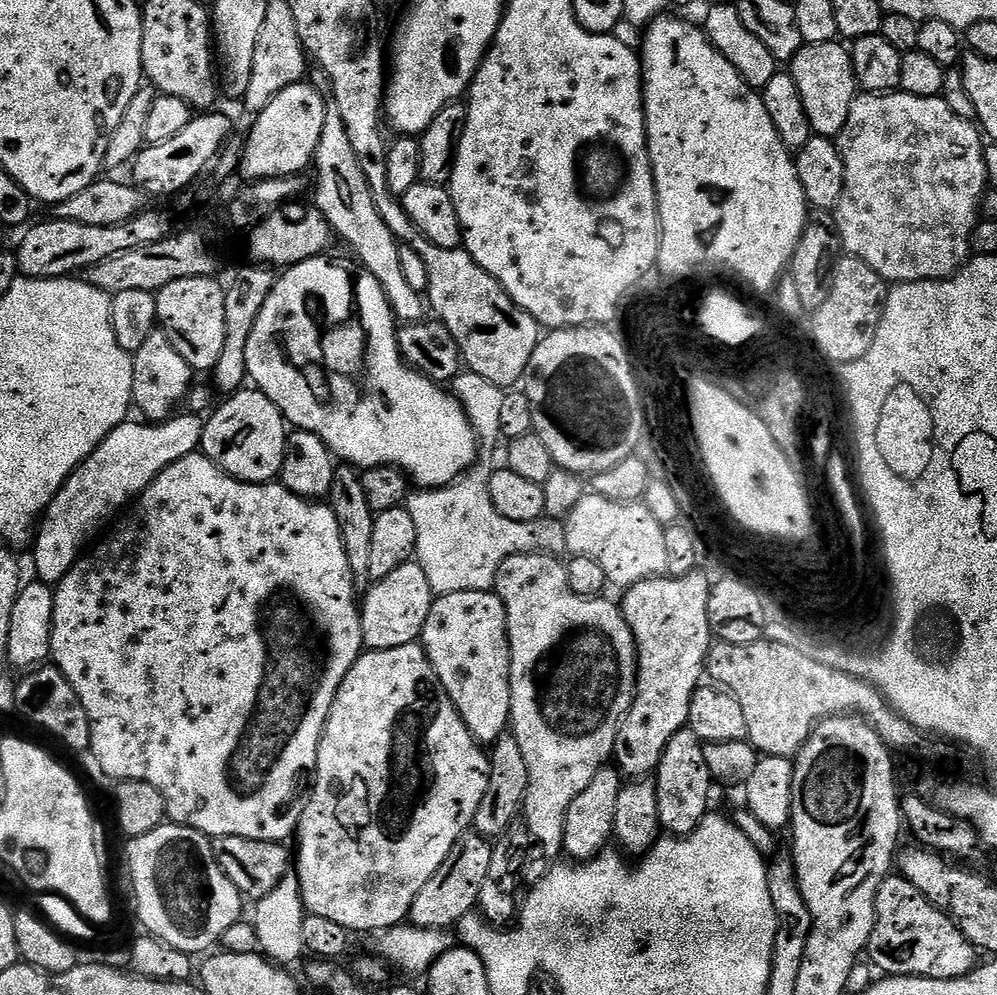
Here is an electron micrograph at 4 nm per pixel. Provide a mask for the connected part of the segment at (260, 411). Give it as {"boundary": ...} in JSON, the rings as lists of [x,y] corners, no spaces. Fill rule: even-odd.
{"boundary":[[[252,386],[231,393],[225,400],[228,401],[204,420],[204,433],[200,435],[203,455],[236,480],[247,484],[273,483],[282,470],[290,435],[284,416],[266,394]]]}

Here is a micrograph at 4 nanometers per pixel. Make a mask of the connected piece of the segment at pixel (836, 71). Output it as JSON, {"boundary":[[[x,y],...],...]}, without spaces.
{"boundary":[[[843,43],[805,44],[800,53],[790,61],[790,75],[802,94],[802,106],[806,106],[806,118],[813,133],[829,138],[839,137],[846,126],[850,106],[856,101],[858,85],[852,69],[852,53]]]}

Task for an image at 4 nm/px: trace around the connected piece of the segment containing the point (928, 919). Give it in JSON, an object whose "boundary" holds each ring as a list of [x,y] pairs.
{"boundary":[[[889,874],[881,884],[881,888],[877,892],[876,898],[876,925],[873,928],[873,933],[870,934],[870,940],[866,949],[866,956],[873,960],[878,967],[881,968],[881,973],[889,976],[921,976],[922,978],[962,978],[966,974],[970,974],[972,969],[977,967],[978,949],[975,948],[967,938],[962,934],[960,927],[957,926],[954,921],[950,919],[946,913],[941,912],[940,909],[935,908],[926,897],[920,895],[920,891],[915,888],[914,885],[905,880],[903,876],[899,874]]]}

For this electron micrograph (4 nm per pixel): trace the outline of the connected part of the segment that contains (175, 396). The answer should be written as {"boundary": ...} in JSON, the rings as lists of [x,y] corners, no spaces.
{"boundary":[[[159,330],[150,334],[146,342],[137,352],[132,353],[132,366],[134,368],[134,390],[132,391],[132,403],[135,411],[141,412],[143,419],[148,422],[163,422],[177,411],[180,403],[185,403],[186,397],[194,387],[194,370],[170,346],[170,338]]]}

